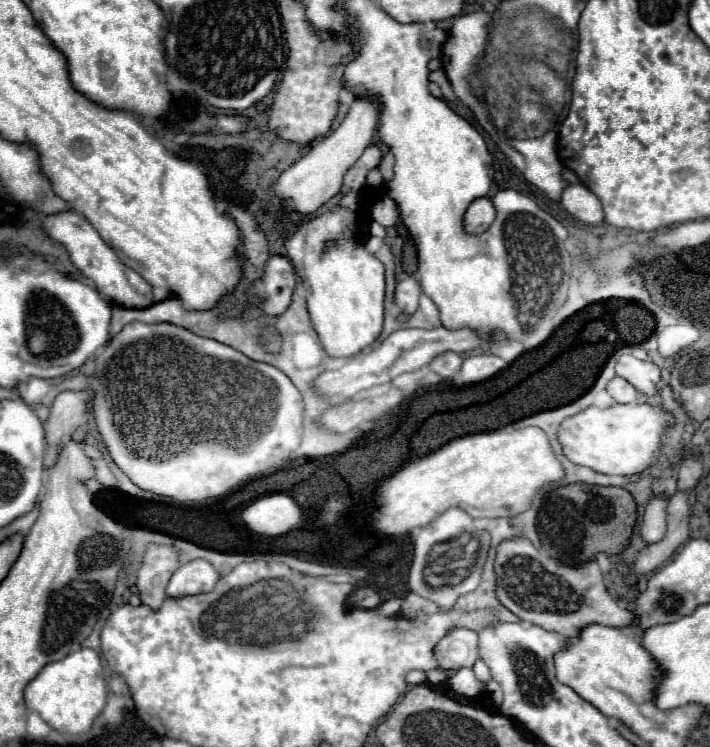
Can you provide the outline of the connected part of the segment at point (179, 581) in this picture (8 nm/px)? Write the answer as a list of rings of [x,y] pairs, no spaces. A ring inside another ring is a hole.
[[[193,560],[185,566],[181,566],[169,580],[167,596],[179,598],[187,594],[203,594],[211,592],[217,584],[219,574],[207,560]]]

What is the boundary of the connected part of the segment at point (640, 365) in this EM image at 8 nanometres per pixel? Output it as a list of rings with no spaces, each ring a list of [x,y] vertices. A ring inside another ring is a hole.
[[[621,356],[615,366],[617,374],[631,382],[639,392],[651,396],[657,392],[657,382],[661,380],[661,368],[649,360],[637,360],[635,356]]]

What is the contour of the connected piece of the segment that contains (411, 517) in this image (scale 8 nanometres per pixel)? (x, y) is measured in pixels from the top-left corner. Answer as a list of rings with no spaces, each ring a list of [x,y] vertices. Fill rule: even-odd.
[[[527,426],[511,432],[493,430],[493,432],[467,434],[451,440],[449,444],[441,446],[439,450],[423,458],[407,462],[393,476],[385,478],[379,486],[379,494],[375,500],[377,512],[373,514],[373,526],[377,532],[387,536],[403,536],[417,526],[425,526],[427,522],[431,522],[431,518],[435,518],[435,514],[441,514],[451,506],[463,508],[473,518],[517,516],[531,508],[531,500],[543,486],[559,482],[563,478],[565,478],[563,464],[557,460],[549,444],[549,436],[537,426]]]

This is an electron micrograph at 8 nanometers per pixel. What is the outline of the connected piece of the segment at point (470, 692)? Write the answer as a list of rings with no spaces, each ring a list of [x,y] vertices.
[[[459,670],[459,672],[465,672],[463,676],[451,676],[449,678],[449,686],[457,692],[457,694],[463,694],[467,698],[475,698],[477,694],[481,694],[485,690],[485,684],[481,684],[473,670]]]

